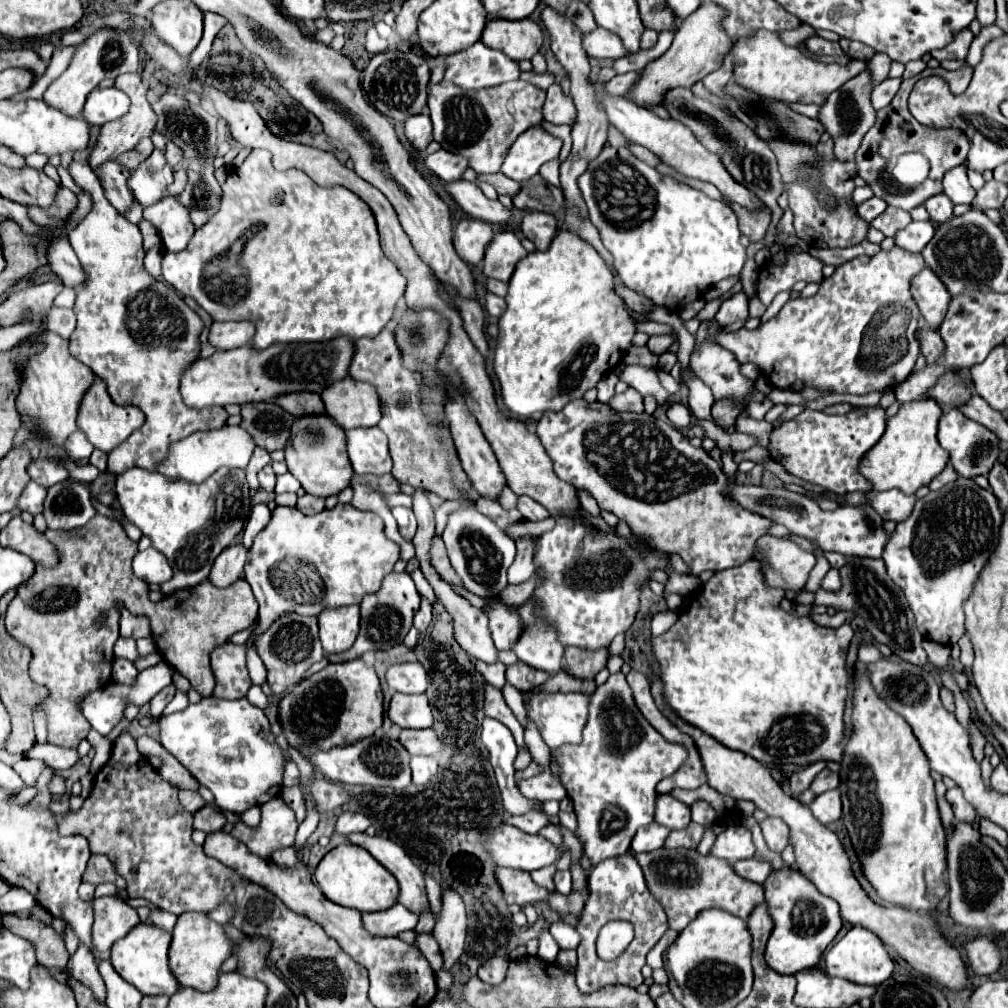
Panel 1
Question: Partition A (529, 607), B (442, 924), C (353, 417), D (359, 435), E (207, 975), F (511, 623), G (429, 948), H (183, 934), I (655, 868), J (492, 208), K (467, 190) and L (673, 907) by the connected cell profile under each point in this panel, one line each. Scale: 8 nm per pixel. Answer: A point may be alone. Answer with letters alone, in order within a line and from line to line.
A
B
C
D
E H
F
G
I L
J K

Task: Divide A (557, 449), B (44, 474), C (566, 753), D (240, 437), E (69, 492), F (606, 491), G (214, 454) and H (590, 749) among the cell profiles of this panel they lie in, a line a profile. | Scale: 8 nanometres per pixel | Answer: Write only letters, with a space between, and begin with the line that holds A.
A F
B
C H
D G
E

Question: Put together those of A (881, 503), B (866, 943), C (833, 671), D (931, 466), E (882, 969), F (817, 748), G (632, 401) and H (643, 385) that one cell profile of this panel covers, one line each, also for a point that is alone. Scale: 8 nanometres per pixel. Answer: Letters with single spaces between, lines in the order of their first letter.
A
B E
C F
D
G
H

